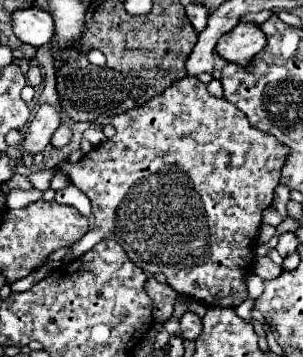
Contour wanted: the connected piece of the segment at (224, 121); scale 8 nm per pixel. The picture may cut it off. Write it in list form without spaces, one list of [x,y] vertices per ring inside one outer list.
[[[183,77],[181,81],[175,81],[171,87],[167,87],[163,93],[159,93],[157,97],[147,101],[145,105],[111,117],[111,125],[115,127],[117,133],[111,139],[107,139],[105,143],[93,147],[93,151],[87,153],[81,161],[77,161],[77,163],[61,161],[57,167],[49,167],[49,169],[43,169],[43,171],[29,173],[29,179],[31,179],[33,187],[41,189],[41,191],[45,191],[49,187],[51,179],[57,173],[65,173],[69,177],[69,181],[75,187],[79,187],[91,199],[93,215],[95,215],[95,227],[73,245],[71,255],[65,257],[65,261],[83,255],[85,251],[89,251],[91,247],[95,247],[103,239],[113,239],[125,249],[127,257],[135,265],[139,265],[145,273],[151,273],[151,275],[163,273],[167,277],[167,285],[171,285],[177,293],[183,293],[185,297],[203,301],[209,307],[237,307],[241,301],[247,299],[247,287],[245,287],[243,275],[245,275],[245,269],[249,269],[253,265],[253,245],[257,243],[257,231],[261,227],[261,215],[273,203],[275,187],[279,185],[279,179],[281,179],[281,165],[287,157],[287,147],[281,145],[275,137],[271,137],[271,135],[255,129],[253,125],[249,125],[247,117],[239,109],[235,109],[227,99],[219,99],[219,97],[209,95],[205,85],[197,77]]]

